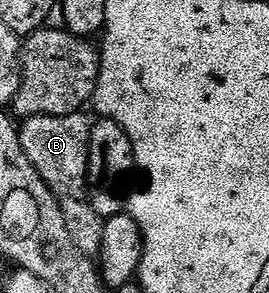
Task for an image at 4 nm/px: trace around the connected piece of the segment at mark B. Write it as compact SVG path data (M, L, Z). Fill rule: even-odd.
M84 113L39 115L23 120L18 128L22 149L61 206L74 244L82 253L96 257L102 249L104 220L94 213L94 205L88 199L88 146L92 123L86 116Z

